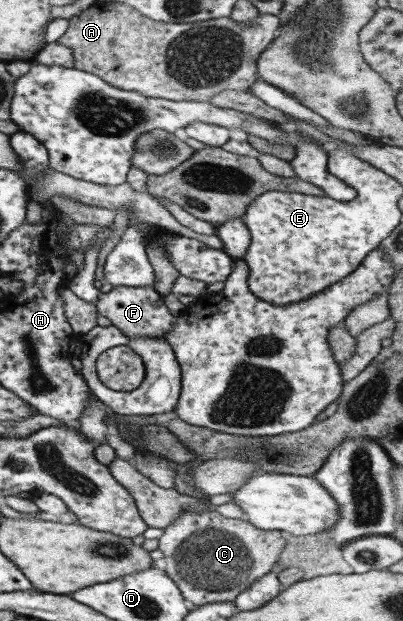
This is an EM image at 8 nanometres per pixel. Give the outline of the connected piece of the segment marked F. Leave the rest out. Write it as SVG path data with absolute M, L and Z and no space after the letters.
M115 286L109 292L98 294L95 304L99 316L107 318L128 338L162 338L174 326L176 317L163 305L163 296L153 286Z

